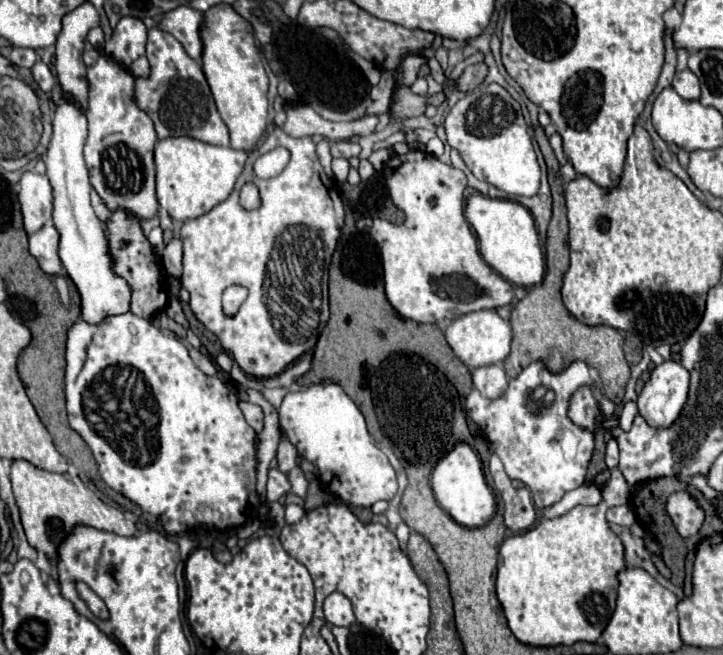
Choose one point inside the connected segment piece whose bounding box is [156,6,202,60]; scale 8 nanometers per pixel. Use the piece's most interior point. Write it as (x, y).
(184, 23)

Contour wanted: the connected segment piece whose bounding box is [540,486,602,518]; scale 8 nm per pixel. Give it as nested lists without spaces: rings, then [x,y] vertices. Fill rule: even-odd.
[[[580,486],[568,494],[564,494],[564,498],[544,510],[542,516],[544,518],[556,518],[556,516],[562,516],[566,514],[572,506],[578,506],[578,504],[584,504],[584,506],[590,506],[590,504],[600,504],[602,502],[602,494],[598,488],[592,488],[592,486]]]

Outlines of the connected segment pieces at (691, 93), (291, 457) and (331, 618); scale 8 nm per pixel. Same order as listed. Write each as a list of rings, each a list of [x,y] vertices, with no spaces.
[[[690,70],[676,72],[676,76],[672,80],[672,88],[686,100],[698,100],[700,98],[700,82],[698,82],[696,74],[692,74]]]
[[[282,434],[280,444],[278,444],[278,468],[286,474],[288,470],[292,470],[296,466],[296,458],[298,458],[296,446]]]
[[[332,592],[324,600],[324,618],[334,626],[352,626],[356,622],[350,600],[340,592]]]

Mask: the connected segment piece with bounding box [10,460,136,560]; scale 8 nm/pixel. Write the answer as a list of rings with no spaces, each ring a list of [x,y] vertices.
[[[14,460],[10,470],[12,490],[16,496],[16,504],[22,514],[22,526],[30,546],[42,550],[50,560],[56,560],[56,546],[66,538],[66,534],[76,526],[92,526],[104,532],[114,532],[120,536],[136,534],[134,522],[126,520],[122,510],[102,502],[94,490],[86,488],[82,482],[72,478],[68,472],[54,474],[48,470],[40,470],[28,460]]]

